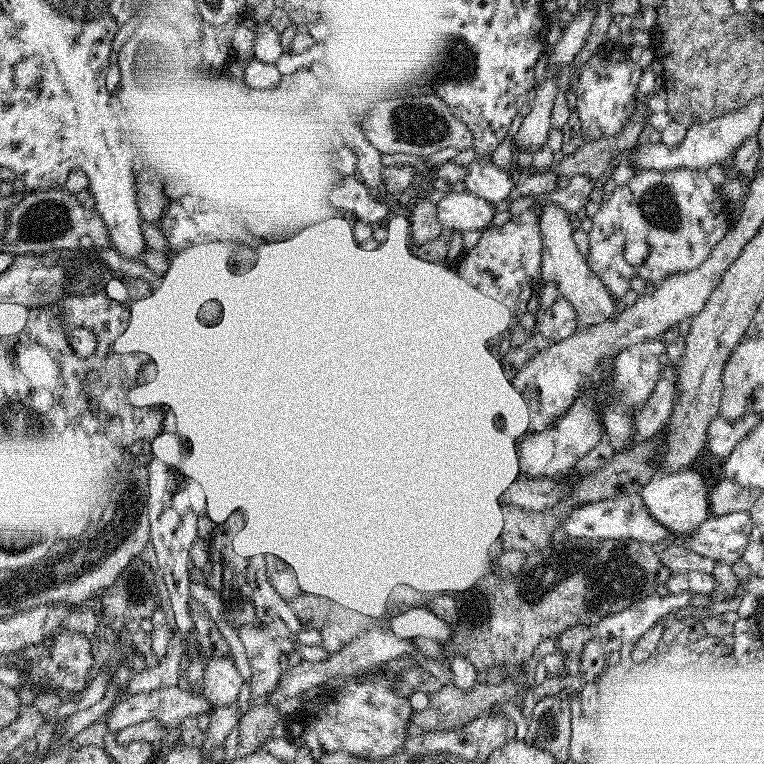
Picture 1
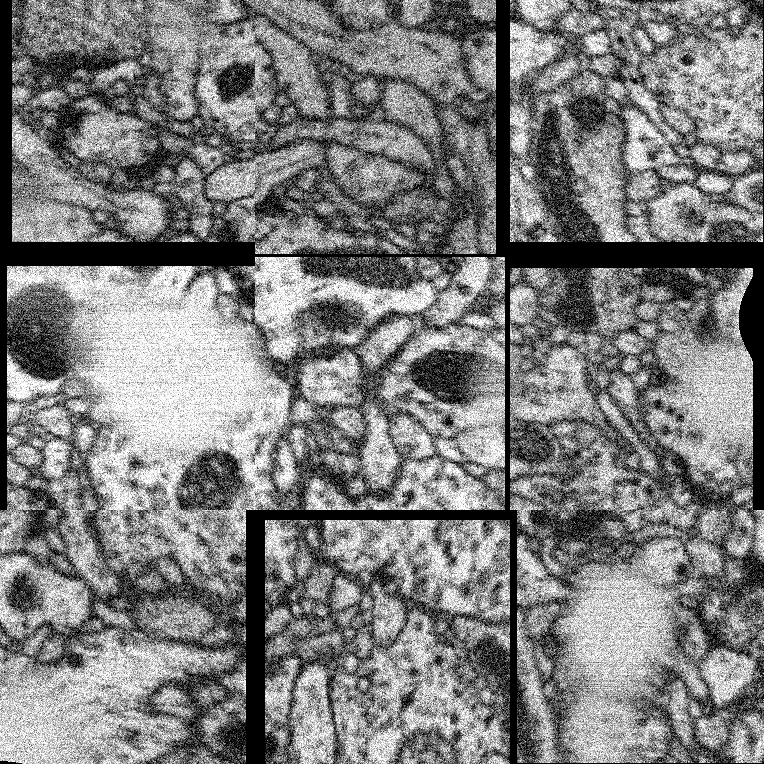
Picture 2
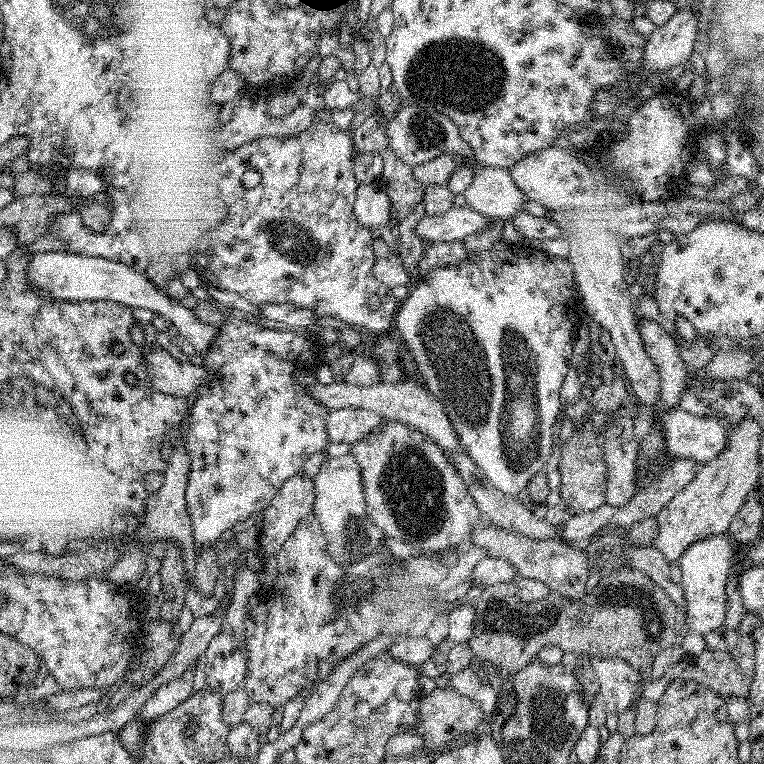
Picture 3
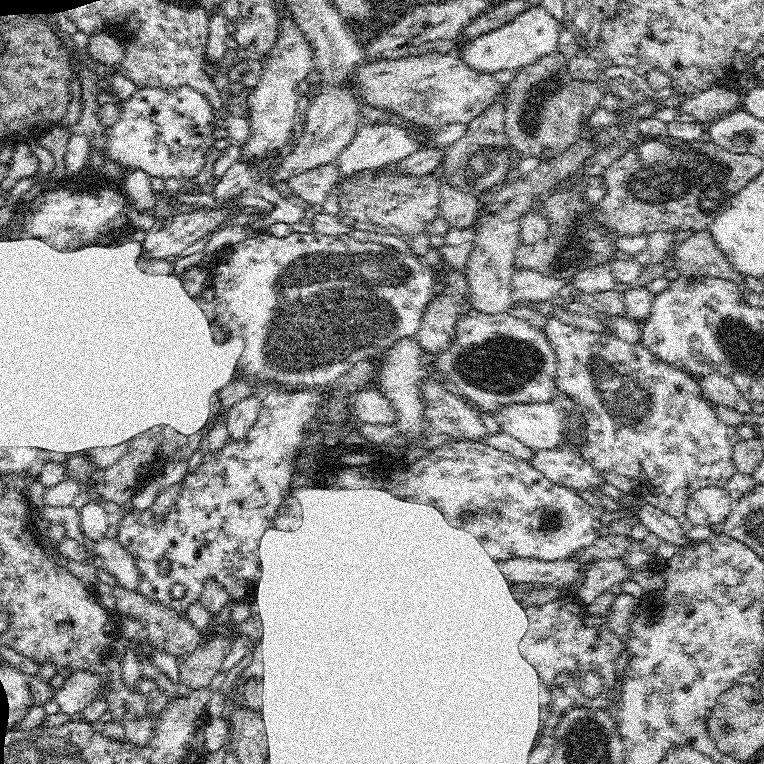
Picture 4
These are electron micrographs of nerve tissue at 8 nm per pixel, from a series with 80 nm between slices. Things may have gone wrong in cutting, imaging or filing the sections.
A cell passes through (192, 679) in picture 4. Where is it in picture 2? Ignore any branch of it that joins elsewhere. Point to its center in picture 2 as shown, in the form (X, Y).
(176, 618)

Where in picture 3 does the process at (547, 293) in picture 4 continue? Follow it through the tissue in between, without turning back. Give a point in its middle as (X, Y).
(492, 571)

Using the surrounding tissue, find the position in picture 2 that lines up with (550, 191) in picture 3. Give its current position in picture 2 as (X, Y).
(166, 223)

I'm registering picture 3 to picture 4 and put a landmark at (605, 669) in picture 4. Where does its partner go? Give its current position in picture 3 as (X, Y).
(72, 552)

